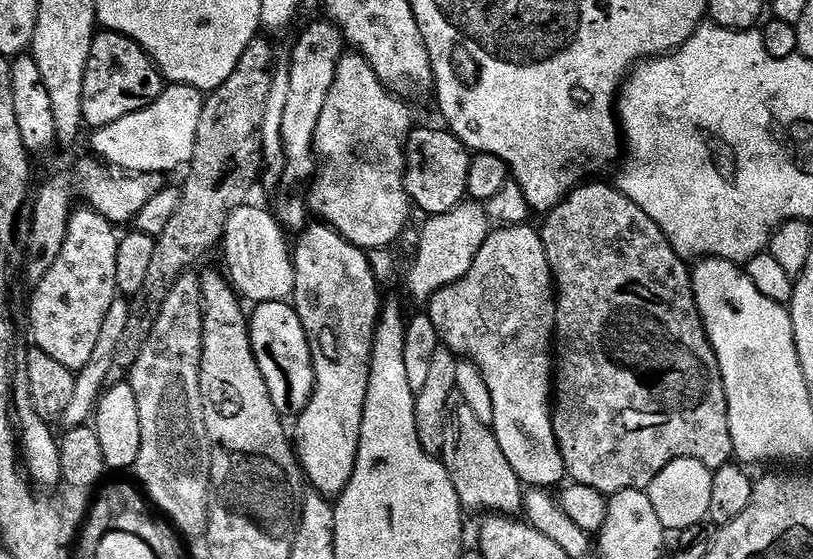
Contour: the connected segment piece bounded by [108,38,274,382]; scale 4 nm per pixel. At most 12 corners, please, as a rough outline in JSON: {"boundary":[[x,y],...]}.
{"boundary":[[257,38],[207,93],[178,210],[156,237],[109,381],[262,176],[274,71]]}

